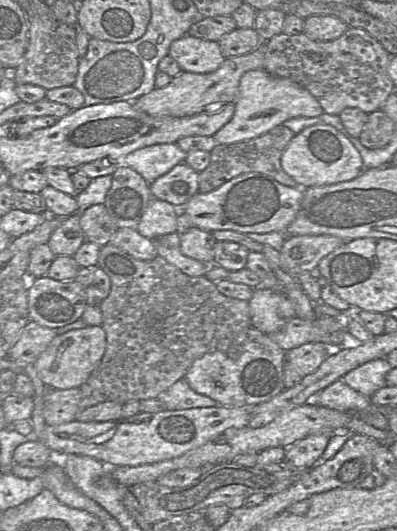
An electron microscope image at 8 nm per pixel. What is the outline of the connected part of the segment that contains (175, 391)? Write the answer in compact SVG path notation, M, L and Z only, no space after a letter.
M184 378L175 382L158 395L166 410L182 410L218 406L219 403L208 396L192 390Z

